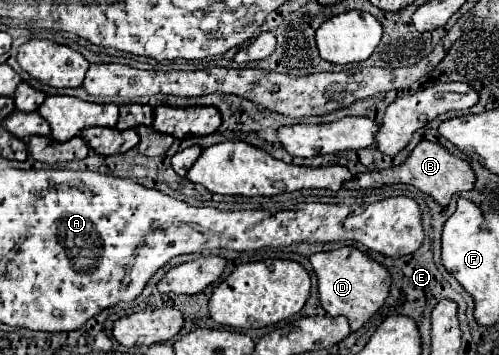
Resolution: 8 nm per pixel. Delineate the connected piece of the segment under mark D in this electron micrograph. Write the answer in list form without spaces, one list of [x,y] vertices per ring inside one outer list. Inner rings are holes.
[[[342,246],[338,250],[312,254],[308,256],[308,260],[318,278],[318,300],[322,308],[330,316],[346,316],[352,332],[362,328],[362,324],[370,320],[370,316],[384,304],[390,290],[390,274],[382,264],[374,262],[360,250]]]

